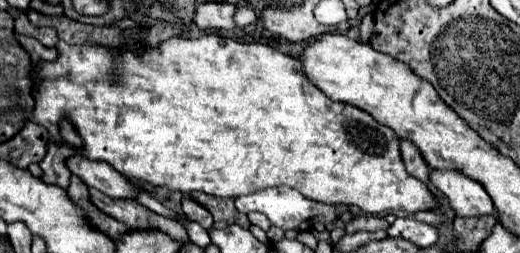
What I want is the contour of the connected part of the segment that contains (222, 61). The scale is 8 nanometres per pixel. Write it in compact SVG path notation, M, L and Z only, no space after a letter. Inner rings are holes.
M201 35L199 39L173 37L173 39L163 41L159 49L151 49L151 47L145 49L145 57L133 57L133 53L123 53L121 57L117 57L113 49L107 49L101 45L67 45L65 43L65 47L59 49L59 57L55 63L41 63L41 69L39 69L41 87L39 87L39 93L35 91L35 109L33 109L33 117L29 119L33 123L43 125L49 131L51 139L57 141L59 137L57 121L61 121L61 117L69 117L73 125L77 125L77 133L81 133L81 139L83 139L83 149L79 151L81 155L109 163L127 179L141 179L141 181L151 183L153 187L165 185L171 191L181 191L181 193L205 191L213 197L241 197L241 195L255 193L257 189L289 185L297 189L299 193L303 193L307 199L327 203L327 205L355 205L363 213L369 213L369 215L395 213L395 211L415 213L415 211L425 211L425 209L437 209L439 201L433 197L429 187L407 173L403 159L401 159L397 133L391 127L379 125L369 113L353 105L329 101L329 97L325 97L315 85L305 81L305 75L295 65L299 65L297 59L283 55L269 45L239 43L227 37L219 37L219 35Z

